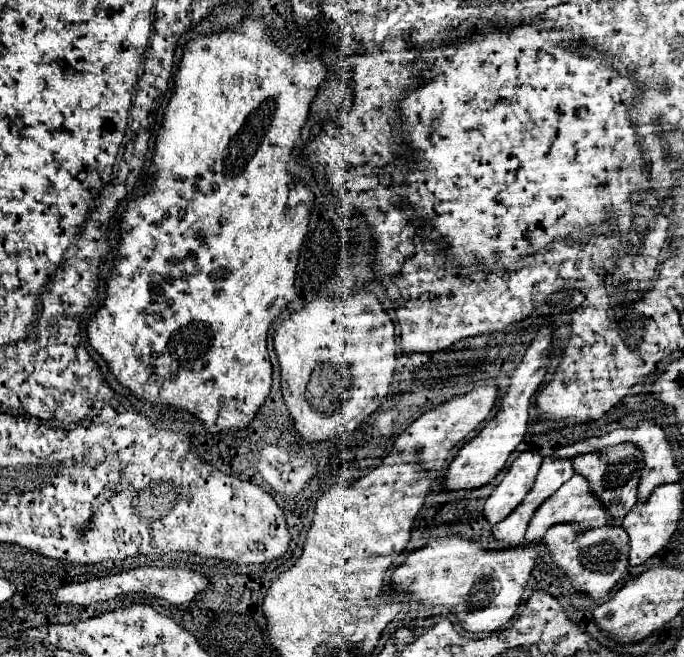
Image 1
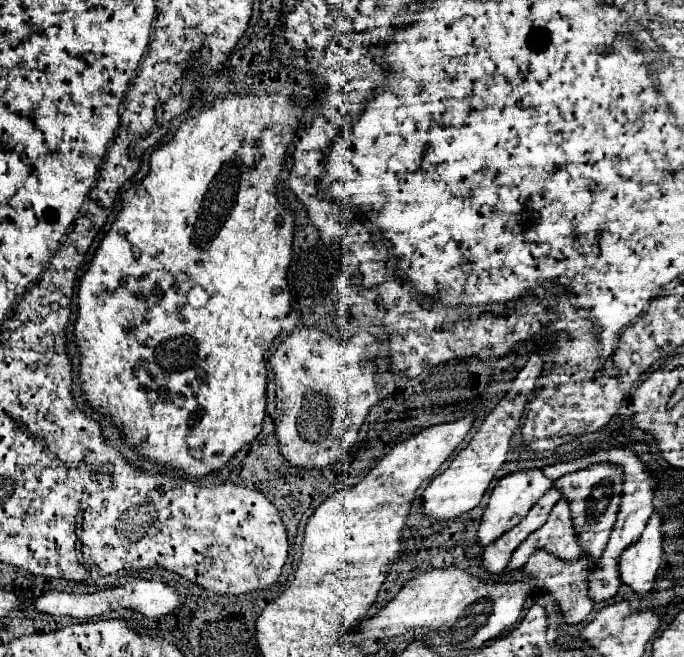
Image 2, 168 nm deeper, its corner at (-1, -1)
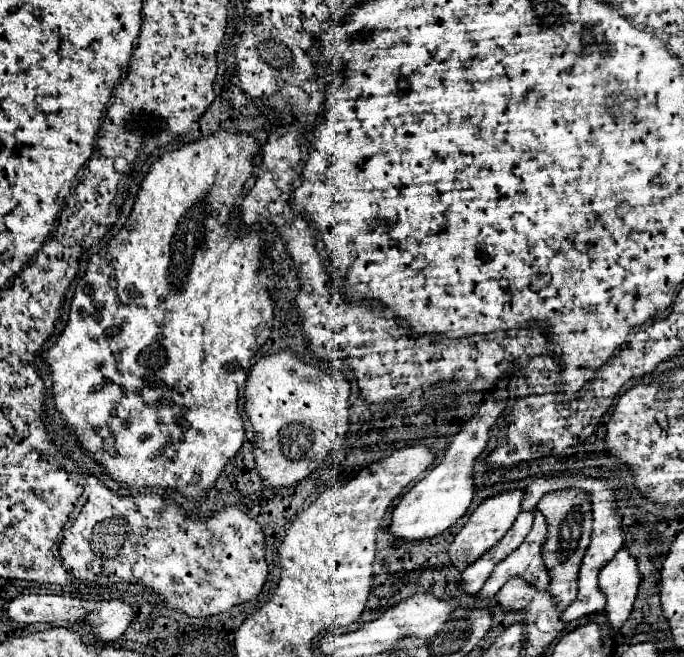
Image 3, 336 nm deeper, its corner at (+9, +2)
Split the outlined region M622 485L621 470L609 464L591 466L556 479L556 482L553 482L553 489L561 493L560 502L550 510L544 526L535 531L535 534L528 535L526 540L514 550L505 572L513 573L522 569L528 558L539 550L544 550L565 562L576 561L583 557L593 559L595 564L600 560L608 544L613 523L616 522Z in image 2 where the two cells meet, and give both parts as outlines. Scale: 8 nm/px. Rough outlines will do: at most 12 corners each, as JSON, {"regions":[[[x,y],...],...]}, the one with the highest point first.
{"regions":[[[599,464],[553,482],[581,557],[600,560],[616,522],[621,470]],[[564,498],[547,522],[514,550],[506,573],[522,569],[536,551],[562,561],[581,557]]]}

